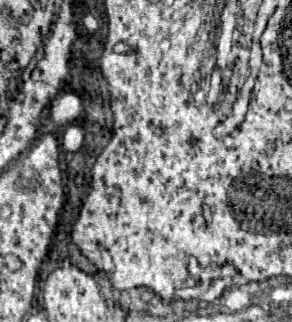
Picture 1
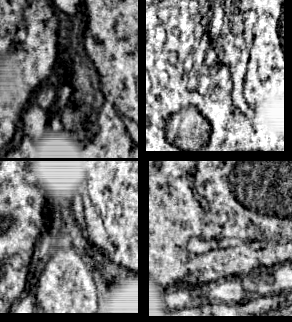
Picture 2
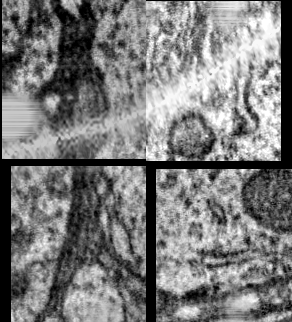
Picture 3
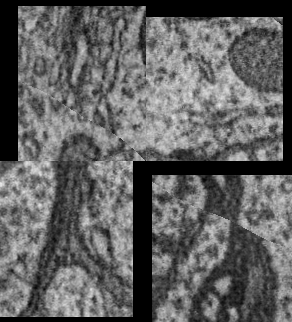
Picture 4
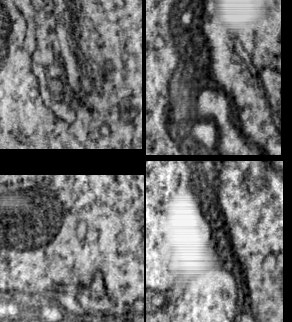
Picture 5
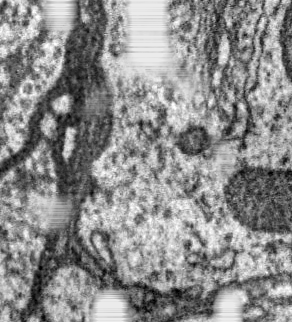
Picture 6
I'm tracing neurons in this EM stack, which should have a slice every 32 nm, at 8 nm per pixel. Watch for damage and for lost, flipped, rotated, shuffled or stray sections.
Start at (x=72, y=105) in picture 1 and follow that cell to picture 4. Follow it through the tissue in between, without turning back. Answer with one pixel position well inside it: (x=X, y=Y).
(x=224, y=284)

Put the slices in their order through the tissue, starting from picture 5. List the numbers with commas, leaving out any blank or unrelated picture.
5, 1, 6, 4, 3, 2

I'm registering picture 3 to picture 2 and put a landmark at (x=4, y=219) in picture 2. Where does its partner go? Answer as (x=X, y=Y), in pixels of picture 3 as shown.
(x=31, y=231)

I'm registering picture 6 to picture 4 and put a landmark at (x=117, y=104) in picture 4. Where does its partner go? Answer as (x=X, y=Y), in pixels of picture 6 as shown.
(x=259, y=105)

